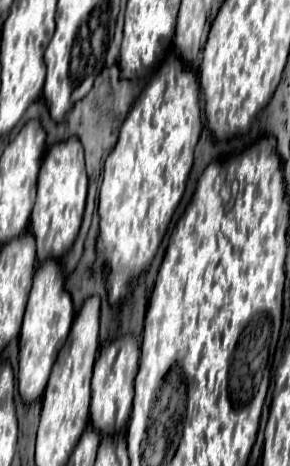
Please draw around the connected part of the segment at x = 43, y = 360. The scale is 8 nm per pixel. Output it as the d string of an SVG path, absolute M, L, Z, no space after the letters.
M47 259L39 269L33 279L33 289L29 295L25 319L23 319L23 329L19 337L21 353L19 353L19 395L23 403L31 405L33 401L39 401L43 397L43 391L49 381L51 367L57 359L59 349L63 347L69 327L73 323L75 311L71 303L71 295L63 287L63 275L59 269L59 263L53 259Z

